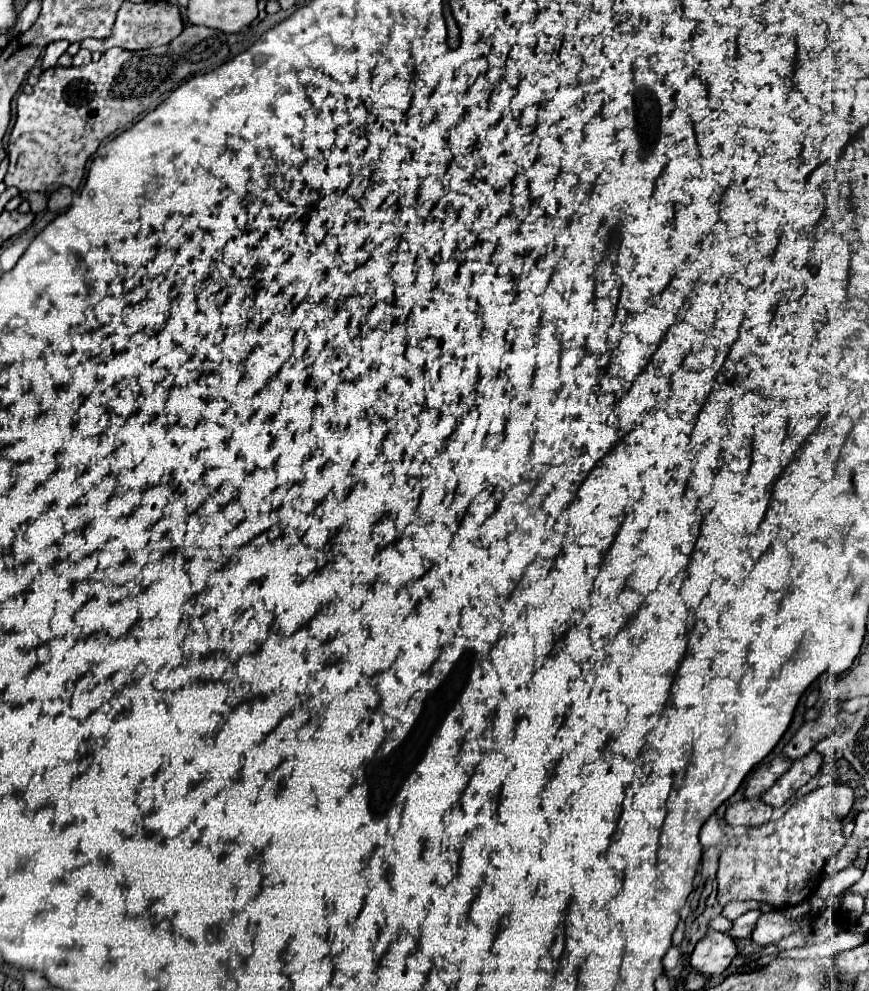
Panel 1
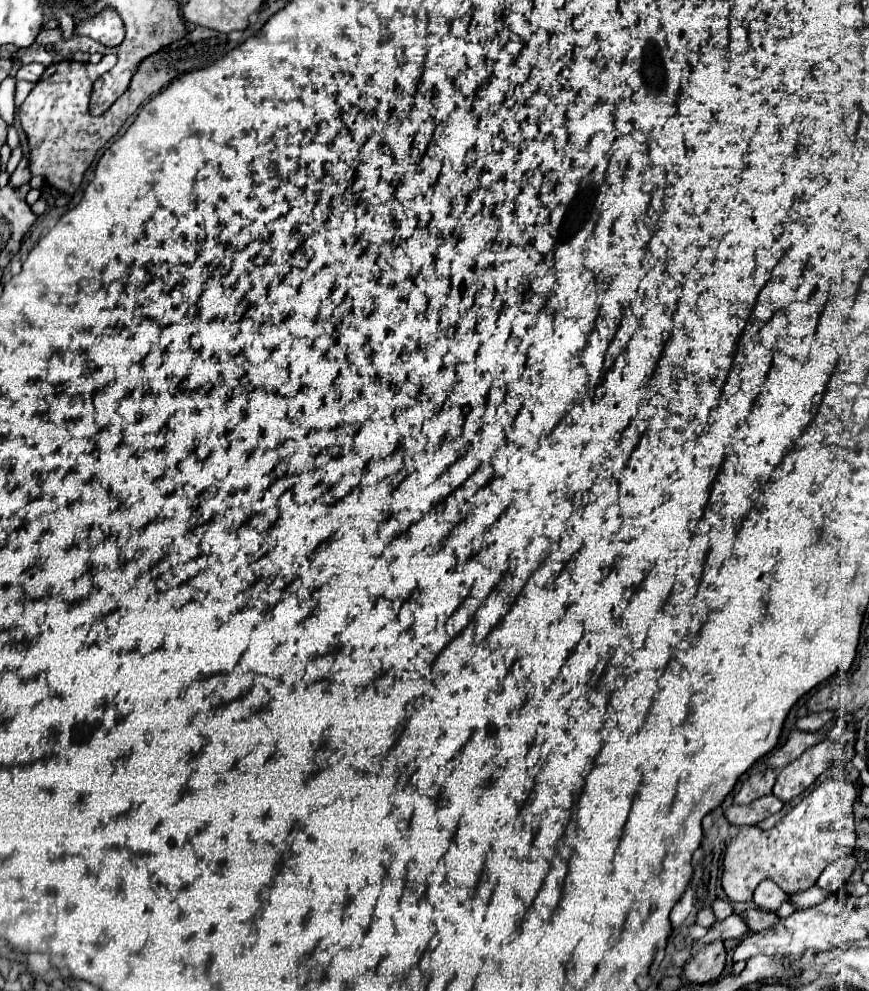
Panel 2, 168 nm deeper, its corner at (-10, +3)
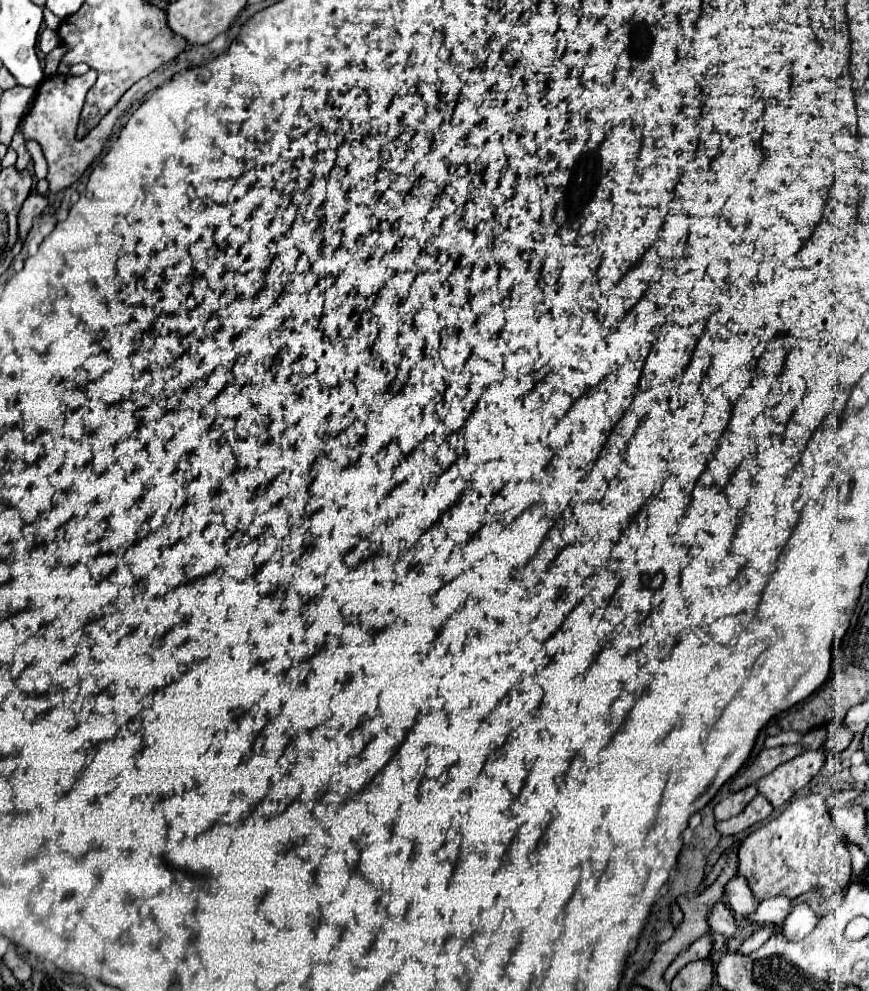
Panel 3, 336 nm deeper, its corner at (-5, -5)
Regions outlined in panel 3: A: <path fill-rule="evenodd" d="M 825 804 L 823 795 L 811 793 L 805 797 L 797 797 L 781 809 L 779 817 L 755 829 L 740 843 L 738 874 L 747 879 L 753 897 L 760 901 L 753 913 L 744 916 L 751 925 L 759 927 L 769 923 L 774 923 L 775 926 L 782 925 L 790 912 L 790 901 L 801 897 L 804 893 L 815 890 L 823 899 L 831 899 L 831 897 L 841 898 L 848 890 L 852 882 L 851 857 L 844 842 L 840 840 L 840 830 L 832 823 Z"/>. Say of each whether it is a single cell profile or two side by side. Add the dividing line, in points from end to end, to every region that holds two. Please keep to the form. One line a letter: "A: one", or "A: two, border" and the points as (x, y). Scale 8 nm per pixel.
A: two, border (790, 900), (782, 895), (778, 895), (764, 898), (760, 902)

